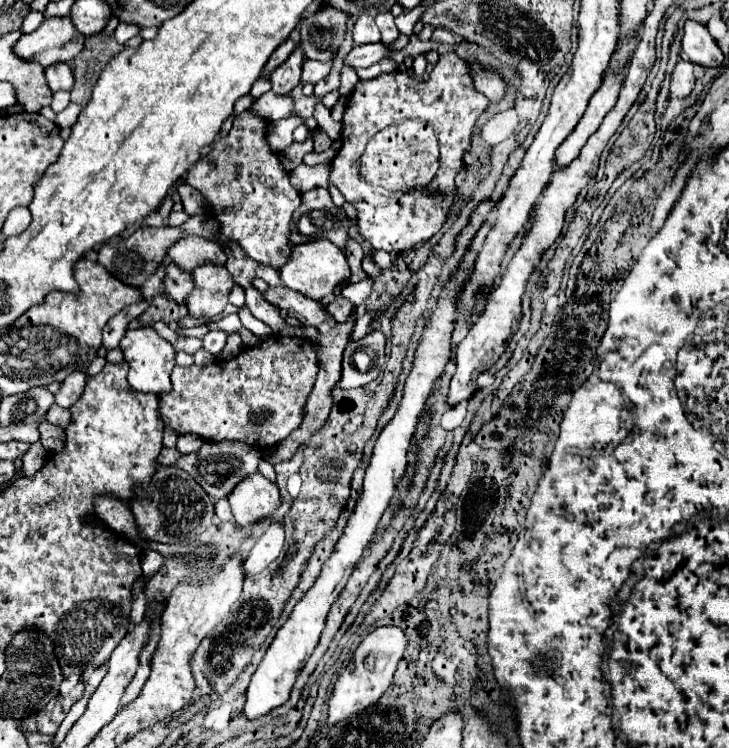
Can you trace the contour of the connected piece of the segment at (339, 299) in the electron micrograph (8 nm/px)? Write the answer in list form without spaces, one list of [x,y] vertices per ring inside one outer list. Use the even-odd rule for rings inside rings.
[[[336,296],[336,300],[330,302],[326,308],[328,308],[328,314],[332,314],[332,318],[342,324],[342,322],[348,322],[348,318],[354,314],[356,306],[350,300],[346,300],[344,296]]]

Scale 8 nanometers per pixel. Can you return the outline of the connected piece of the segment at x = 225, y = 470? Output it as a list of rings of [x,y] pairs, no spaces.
[[[204,442],[198,452],[186,454],[176,462],[176,466],[188,470],[190,476],[198,484],[202,484],[212,498],[228,498],[232,494],[232,488],[236,488],[236,484],[240,484],[250,474],[258,472],[258,464],[260,464],[260,450],[240,442]]]

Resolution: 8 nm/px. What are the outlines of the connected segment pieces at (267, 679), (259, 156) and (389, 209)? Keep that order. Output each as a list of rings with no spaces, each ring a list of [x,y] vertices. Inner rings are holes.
[[[454,274],[438,298],[438,306],[432,312],[432,318],[430,318],[430,324],[426,326],[420,348],[416,350],[414,368],[404,386],[404,400],[402,400],[396,416],[392,418],[392,422],[380,432],[380,436],[376,440],[376,446],[374,446],[374,452],[370,458],[370,466],[364,476],[364,492],[356,504],[354,514],[350,516],[350,522],[348,522],[342,538],[336,544],[332,558],[322,566],[322,574],[318,576],[316,584],[296,604],[296,608],[290,614],[290,618],[286,620],[286,624],[276,632],[274,642],[270,644],[266,656],[262,658],[258,670],[254,672],[254,676],[250,680],[250,686],[246,692],[246,706],[244,706],[244,716],[248,720],[260,718],[260,716],[268,714],[270,710],[280,708],[290,698],[290,690],[292,690],[302,666],[306,664],[306,660],[312,656],[314,648],[318,646],[330,606],[334,604],[334,600],[340,596],[342,588],[346,586],[348,576],[352,574],[356,562],[362,558],[364,550],[368,548],[370,540],[374,538],[374,532],[388,508],[388,502],[396,494],[396,484],[398,484],[400,476],[404,474],[404,468],[408,462],[408,446],[410,446],[410,440],[416,430],[416,420],[418,420],[420,412],[424,410],[428,396],[434,390],[434,382],[440,378],[446,362],[450,360],[450,336],[454,330],[456,300],[450,300],[448,292],[450,292],[450,288],[458,288],[462,280],[464,278],[458,278],[458,274]]]
[[[244,110],[242,114],[238,114],[232,122],[232,130],[228,132],[228,136],[212,144],[210,154],[202,156],[188,172],[186,182],[194,186],[210,202],[210,216],[216,220],[220,228],[218,230],[220,242],[232,240],[240,244],[246,256],[250,256],[258,264],[280,270],[288,262],[288,256],[292,254],[290,222],[292,222],[292,214],[300,208],[300,194],[290,184],[290,174],[284,170],[280,156],[270,150],[266,142],[266,128],[268,128],[268,122],[260,118],[256,112]]]
[[[454,52],[450,54],[442,54],[438,64],[434,66],[434,70],[430,72],[426,82],[418,82],[412,76],[408,76],[406,72],[392,72],[392,74],[380,74],[372,80],[360,80],[352,92],[352,96],[348,98],[346,104],[346,112],[342,118],[342,148],[336,154],[336,158],[332,160],[332,172],[330,172],[330,184],[334,184],[348,202],[354,204],[356,212],[358,212],[358,228],[360,228],[360,236],[374,248],[374,250],[384,250],[390,254],[400,254],[404,250],[412,250],[416,244],[422,244],[426,240],[430,240],[434,234],[438,234],[448,218],[448,210],[454,202],[456,196],[456,176],[458,172],[464,168],[464,154],[470,150],[472,144],[472,130],[476,120],[480,118],[480,114],[486,110],[488,100],[486,96],[482,96],[480,92],[474,90],[470,74],[468,74],[468,64]],[[406,118],[414,118],[414,120],[426,120],[428,124],[432,124],[436,128],[438,140],[440,140],[440,168],[436,172],[436,176],[432,178],[430,184],[422,186],[422,188],[414,188],[410,192],[402,192],[402,194],[390,194],[384,192],[382,188],[374,188],[368,186],[368,182],[360,176],[360,156],[368,144],[368,140],[380,132],[382,128],[386,128],[388,124],[396,124],[400,120]]]

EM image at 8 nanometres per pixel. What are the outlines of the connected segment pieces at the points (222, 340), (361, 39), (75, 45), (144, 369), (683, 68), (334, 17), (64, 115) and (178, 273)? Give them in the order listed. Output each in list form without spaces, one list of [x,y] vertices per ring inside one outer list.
[[[208,332],[204,336],[204,350],[208,354],[216,356],[224,348],[224,344],[226,344],[226,334],[224,332]]]
[[[360,16],[356,20],[356,24],[354,24],[352,38],[354,38],[354,46],[366,44],[366,42],[378,42],[380,40],[380,32],[378,32],[378,26],[374,24],[374,18]]]
[[[70,16],[44,18],[38,30],[24,34],[14,52],[20,58],[36,60],[42,66],[54,62],[68,62],[84,48],[84,36],[74,28]]]
[[[152,326],[126,330],[124,338],[120,340],[120,348],[124,352],[124,358],[126,358],[128,366],[130,366],[128,384],[130,384],[132,390],[144,392],[144,394],[156,394],[156,396],[160,396],[164,392],[172,392],[170,372],[174,368],[176,350],[172,348],[172,344],[168,340],[160,338]]]
[[[680,60],[672,72],[672,82],[670,82],[670,94],[676,98],[686,98],[690,96],[692,88],[696,84],[694,78],[694,64]]]
[[[334,8],[318,10],[300,22],[300,46],[310,60],[328,62],[336,56],[346,36],[348,16]]]
[[[70,104],[66,110],[62,110],[58,116],[56,116],[56,124],[60,126],[60,128],[66,128],[66,126],[74,126],[76,124],[76,120],[78,120],[78,116],[80,116],[80,106],[76,106],[76,104]]]
[[[170,262],[166,266],[166,276],[164,276],[164,294],[168,300],[176,302],[176,304],[186,304],[188,296],[194,290],[194,280],[192,280],[192,272],[186,272],[184,268],[176,266],[174,262]]]

